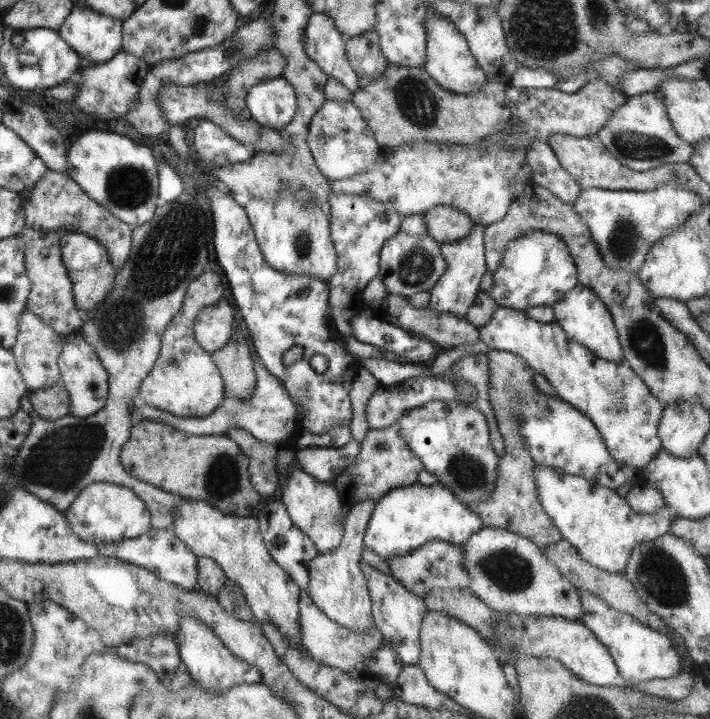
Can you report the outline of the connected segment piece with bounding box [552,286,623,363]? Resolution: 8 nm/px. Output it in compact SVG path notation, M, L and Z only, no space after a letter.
M578 286L568 292L552 308L555 314L555 322L570 338L591 350L596 357L608 362L620 363L623 361L623 348L611 312L592 290Z

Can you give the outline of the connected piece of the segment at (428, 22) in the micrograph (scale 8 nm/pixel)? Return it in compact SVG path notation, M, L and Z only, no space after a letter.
M427 7L425 25L427 28L427 59L422 65L425 71L442 87L456 94L476 92L486 83L484 71L474 58L463 34L449 21L440 19L433 8Z

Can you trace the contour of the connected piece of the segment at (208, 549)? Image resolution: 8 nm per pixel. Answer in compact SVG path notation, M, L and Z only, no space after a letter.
M182 500L175 510L174 534L198 557L212 558L224 571L228 581L243 590L254 622L275 624L292 648L302 648L303 640L299 623L301 588L294 579L271 557L263 541L259 522L252 516L239 517L224 514L206 502Z

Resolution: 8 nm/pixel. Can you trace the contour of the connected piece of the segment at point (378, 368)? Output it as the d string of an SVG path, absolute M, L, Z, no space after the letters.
M385 358L384 360L364 360L361 367L368 370L382 385L392 386L401 383L406 378L419 377L420 375L431 376L427 366L419 366L411 363L398 363L396 359Z

